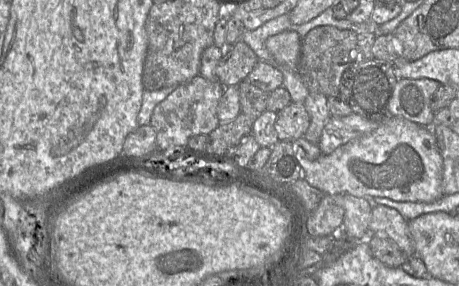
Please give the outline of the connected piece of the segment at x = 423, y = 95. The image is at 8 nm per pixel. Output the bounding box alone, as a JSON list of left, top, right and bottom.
[387,78,440,128]

